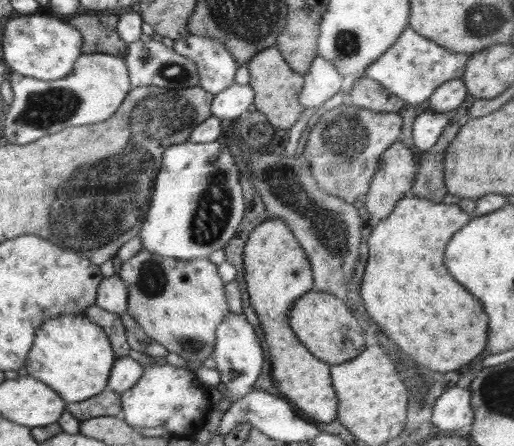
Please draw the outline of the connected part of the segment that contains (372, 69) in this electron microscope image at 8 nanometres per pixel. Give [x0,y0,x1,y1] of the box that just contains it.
[364,27,469,104]

